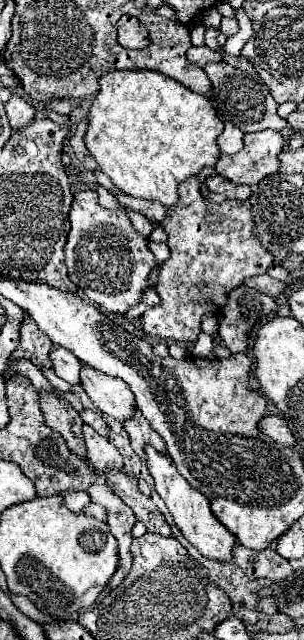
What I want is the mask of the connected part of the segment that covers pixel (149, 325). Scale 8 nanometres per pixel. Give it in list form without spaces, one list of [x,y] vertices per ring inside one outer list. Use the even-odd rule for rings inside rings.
[[[192,176],[181,183],[178,187],[178,203],[168,209],[166,219],[160,223],[168,235],[168,247],[170,247],[170,259],[162,265],[158,283],[156,283],[156,293],[162,299],[158,307],[146,309],[142,315],[142,329],[144,333],[158,337],[158,339],[168,339],[168,341],[180,341],[186,345],[192,345],[198,333],[202,331],[200,319],[204,313],[218,313],[218,309],[224,307],[226,295],[242,285],[246,277],[252,275],[262,275],[266,269],[272,265],[272,259],[268,251],[262,251],[262,245],[258,243],[258,237],[252,235],[252,219],[250,219],[250,203],[234,203],[234,201],[224,201],[224,203],[208,203],[202,199],[200,193],[200,181],[198,176]]]

